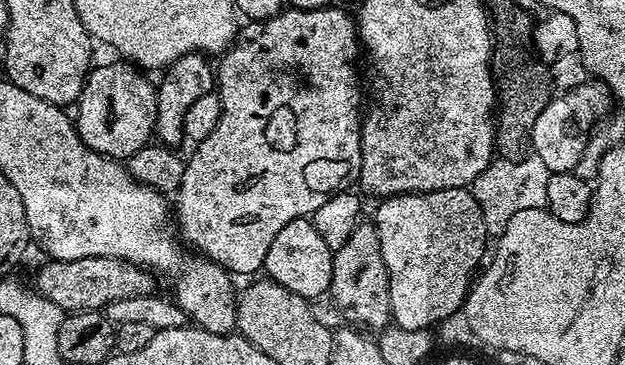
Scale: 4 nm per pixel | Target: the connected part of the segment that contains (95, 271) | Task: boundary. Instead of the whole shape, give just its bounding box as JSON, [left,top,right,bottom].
[33,257,157,313]

